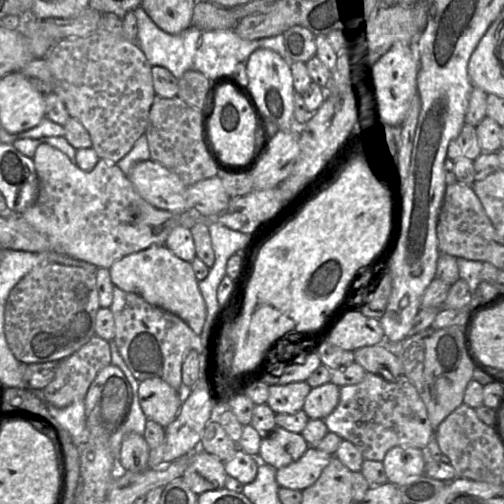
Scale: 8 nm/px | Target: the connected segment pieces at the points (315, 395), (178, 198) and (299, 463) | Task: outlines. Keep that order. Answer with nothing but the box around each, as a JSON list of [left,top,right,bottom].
[[303,382,340,420],[127,159,188,213],[276,447,332,491]]

